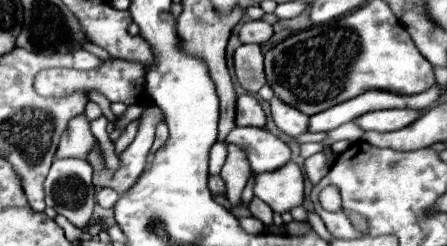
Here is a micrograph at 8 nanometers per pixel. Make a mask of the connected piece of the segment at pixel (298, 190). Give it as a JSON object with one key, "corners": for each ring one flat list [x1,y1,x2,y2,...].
{"corners":[[288,162,284,168,276,172,264,172,256,176,254,194,268,202,268,206,278,212,290,212,296,206,302,206,304,202,304,176,302,170]]}

